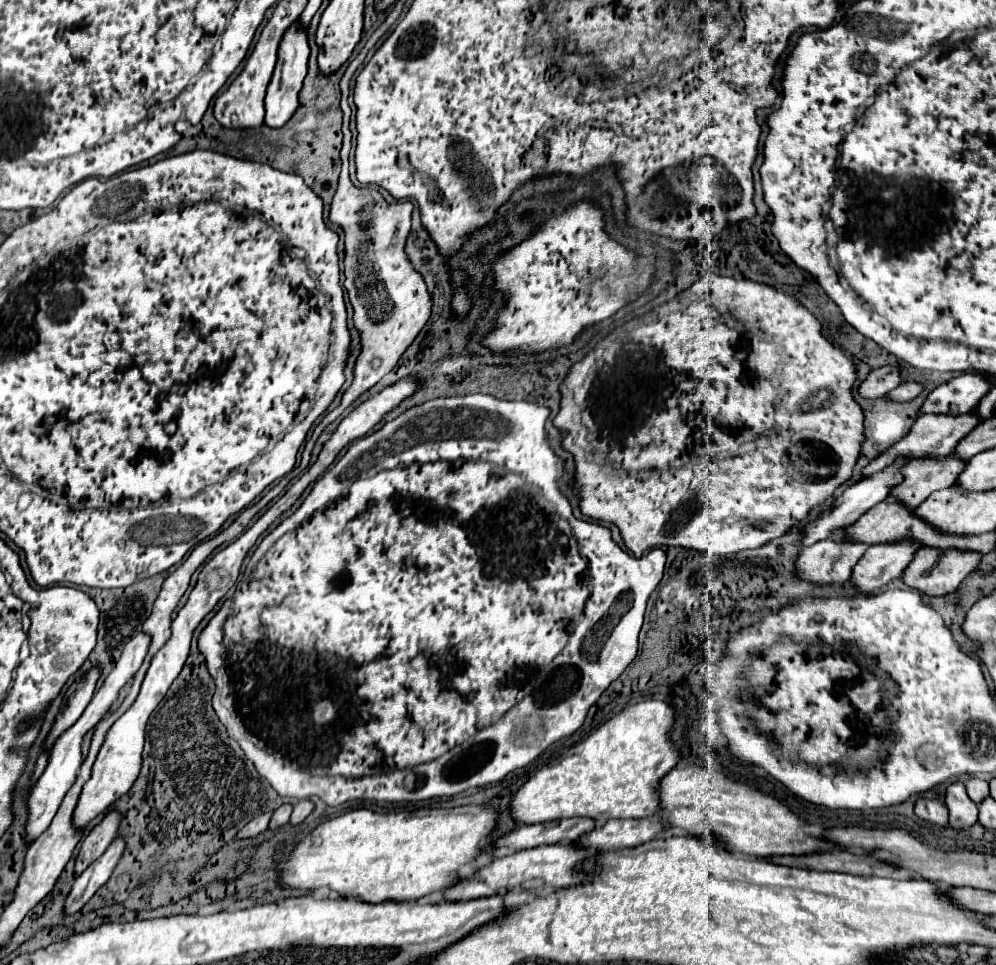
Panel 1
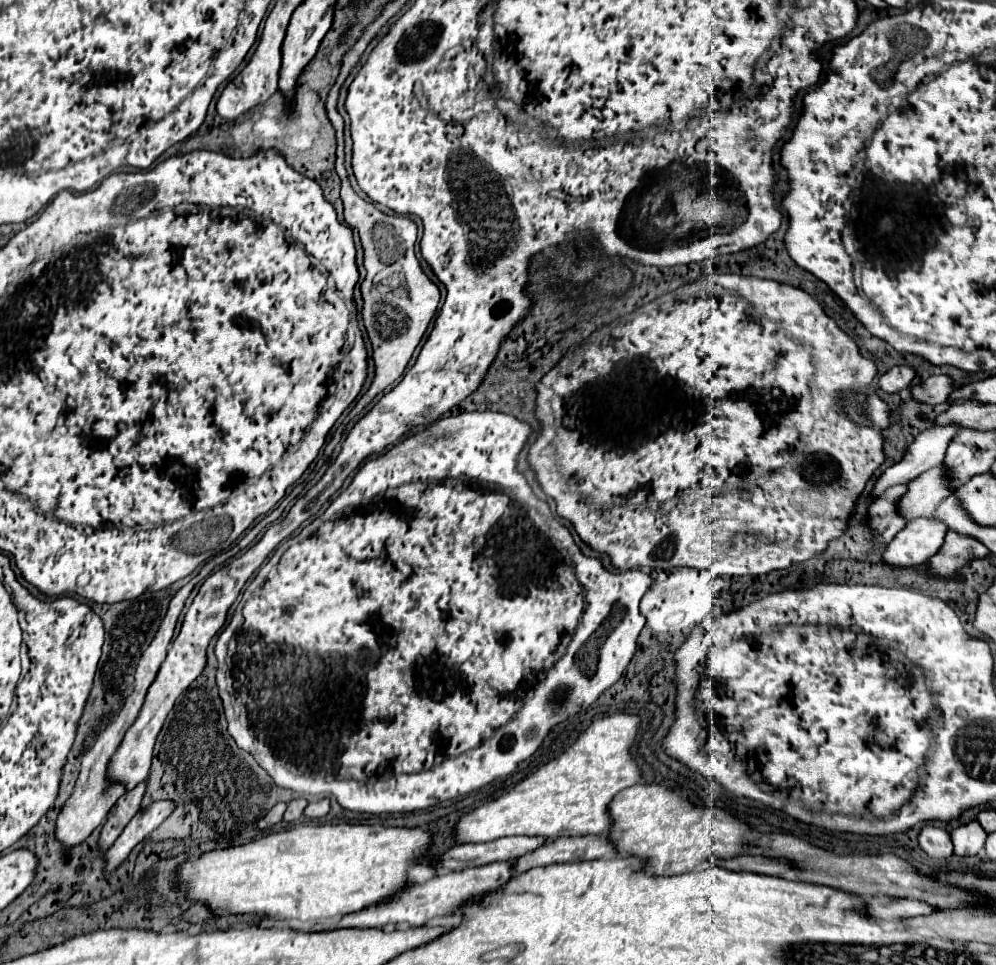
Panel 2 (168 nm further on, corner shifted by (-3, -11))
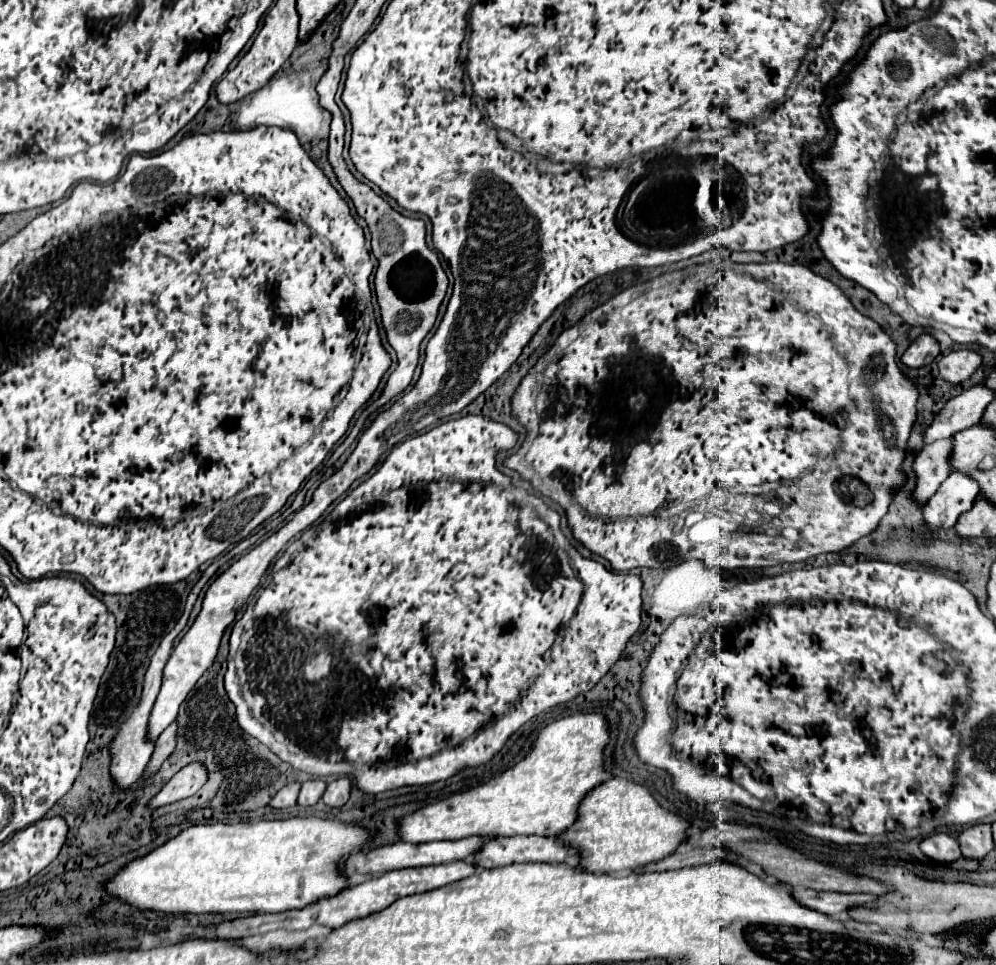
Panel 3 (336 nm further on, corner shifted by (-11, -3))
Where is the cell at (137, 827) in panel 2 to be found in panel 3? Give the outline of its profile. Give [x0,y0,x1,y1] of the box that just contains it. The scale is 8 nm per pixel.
[148,763,206,809]

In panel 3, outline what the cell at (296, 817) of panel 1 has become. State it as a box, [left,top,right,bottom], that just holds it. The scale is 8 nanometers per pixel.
[322,779,350,807]

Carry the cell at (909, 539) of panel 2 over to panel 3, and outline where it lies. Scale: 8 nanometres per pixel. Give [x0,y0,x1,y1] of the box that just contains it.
[922,473,978,529]

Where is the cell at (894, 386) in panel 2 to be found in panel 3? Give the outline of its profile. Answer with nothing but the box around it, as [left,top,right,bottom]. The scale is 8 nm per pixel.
[902,335,940,369]

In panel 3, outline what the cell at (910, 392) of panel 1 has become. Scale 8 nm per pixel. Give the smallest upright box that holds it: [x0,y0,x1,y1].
[938,349,980,385]

